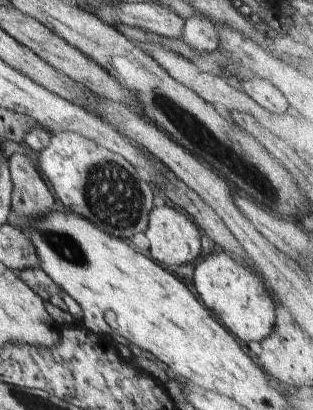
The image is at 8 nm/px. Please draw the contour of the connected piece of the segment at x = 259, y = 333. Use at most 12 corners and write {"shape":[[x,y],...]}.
{"shape":[[218,248],[194,267],[207,309],[237,339],[281,318],[259,277]]}

